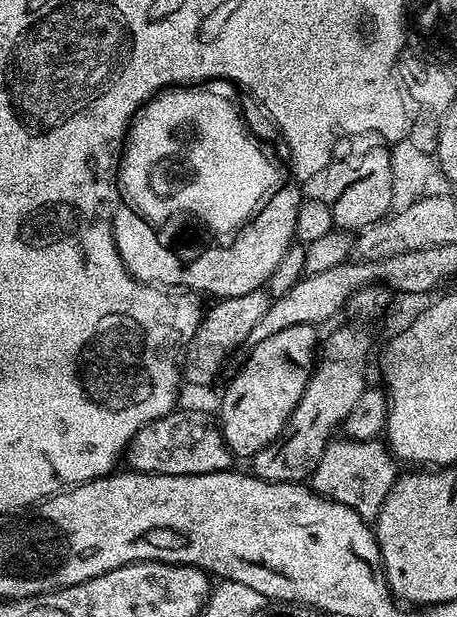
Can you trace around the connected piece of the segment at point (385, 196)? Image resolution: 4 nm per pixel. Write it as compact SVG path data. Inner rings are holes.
M373 148L354 160L341 160L330 163L327 176L333 181L329 189L323 193L333 215L334 229L356 234L363 228L369 228L378 220L384 220L394 207L391 190L391 158L390 149Z

